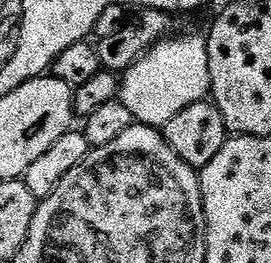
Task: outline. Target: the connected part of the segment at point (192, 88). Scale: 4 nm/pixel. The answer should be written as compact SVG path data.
M172 34L160 44L155 44L134 64L122 73L118 99L126 106L132 121L162 129L185 106L211 96L209 78L209 50L206 35L178 36Z

